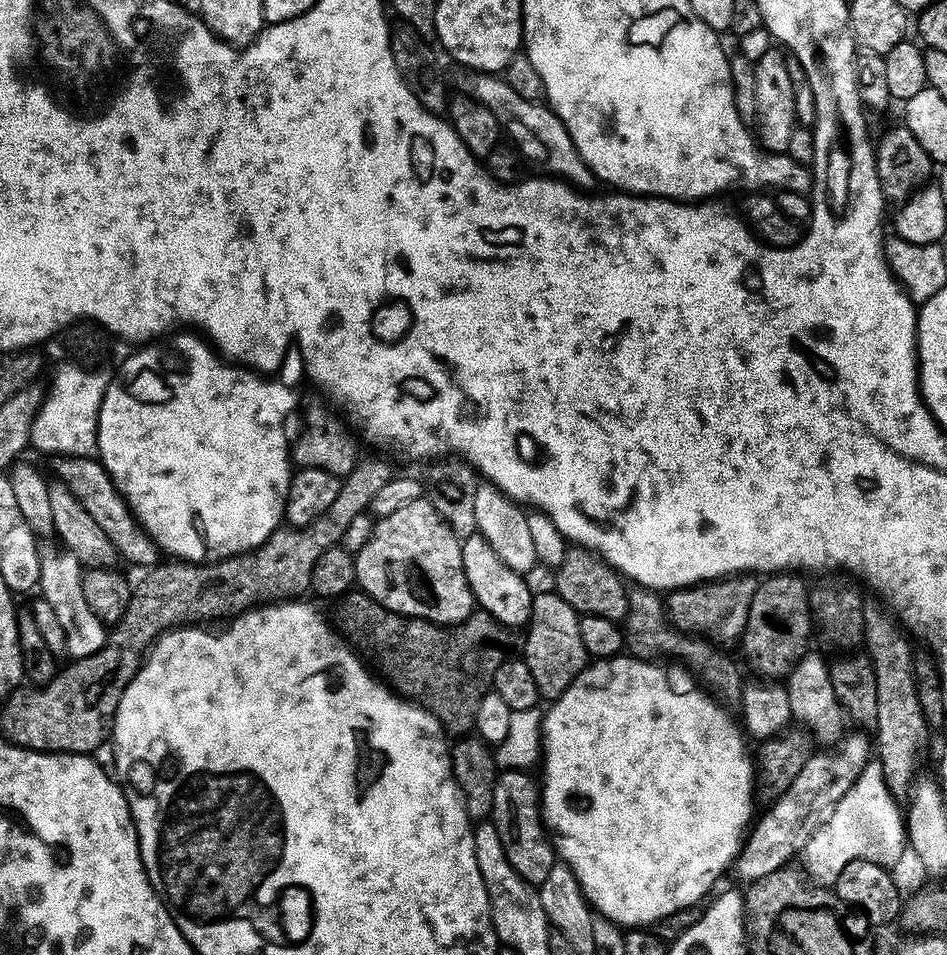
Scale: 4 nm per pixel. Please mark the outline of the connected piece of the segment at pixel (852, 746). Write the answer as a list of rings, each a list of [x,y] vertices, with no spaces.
[[[852,730],[835,745],[834,750],[817,751],[802,766],[802,770],[794,778],[790,790],[786,790],[777,800],[771,801],[768,813],[751,825],[739,856],[732,862],[731,875],[736,875],[744,886],[753,884],[758,878],[766,878],[766,874],[774,874],[774,870],[791,865],[792,859],[799,857],[804,851],[806,842],[830,818],[834,806],[854,786],[858,774],[868,765],[874,752],[874,744],[868,740],[863,731]]]

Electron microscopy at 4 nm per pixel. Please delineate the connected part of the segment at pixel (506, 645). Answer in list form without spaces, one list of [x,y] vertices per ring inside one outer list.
[[[359,590],[349,592],[336,606],[336,631],[373,669],[377,668],[379,679],[397,697],[426,709],[445,733],[453,732],[456,738],[475,729],[478,705],[492,687],[494,670],[518,648],[513,629],[499,624],[483,610],[473,611],[461,624],[441,626],[387,612]]]

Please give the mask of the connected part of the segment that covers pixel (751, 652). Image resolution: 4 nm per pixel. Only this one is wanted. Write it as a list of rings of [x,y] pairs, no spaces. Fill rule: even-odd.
[[[773,572],[765,575],[756,585],[754,602],[750,602],[750,614],[746,618],[746,630],[742,637],[744,656],[748,664],[757,672],[757,677],[765,681],[776,682],[787,677],[805,653],[809,651],[808,639],[813,639],[814,625],[812,622],[812,608],[808,605],[809,585],[804,585],[805,577],[790,572]]]

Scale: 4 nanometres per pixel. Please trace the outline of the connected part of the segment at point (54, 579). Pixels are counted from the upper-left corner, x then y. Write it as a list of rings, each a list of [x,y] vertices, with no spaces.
[[[59,547],[41,551],[39,595],[58,614],[58,623],[66,633],[66,653],[72,660],[80,660],[83,656],[102,650],[108,640],[109,629],[103,620],[90,610],[86,597],[82,594],[82,565],[74,554]]]

